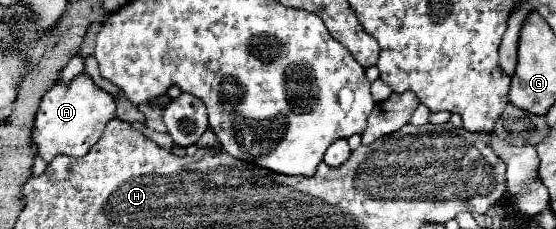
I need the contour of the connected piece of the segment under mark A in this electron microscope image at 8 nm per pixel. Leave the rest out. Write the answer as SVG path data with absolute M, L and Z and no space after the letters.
M78 74L68 86L64 82L56 82L42 98L40 108L36 112L32 140L38 148L38 154L50 162L58 154L68 154L74 158L84 156L102 136L106 124L116 114L116 102L110 94L100 90L94 80L86 74Z

